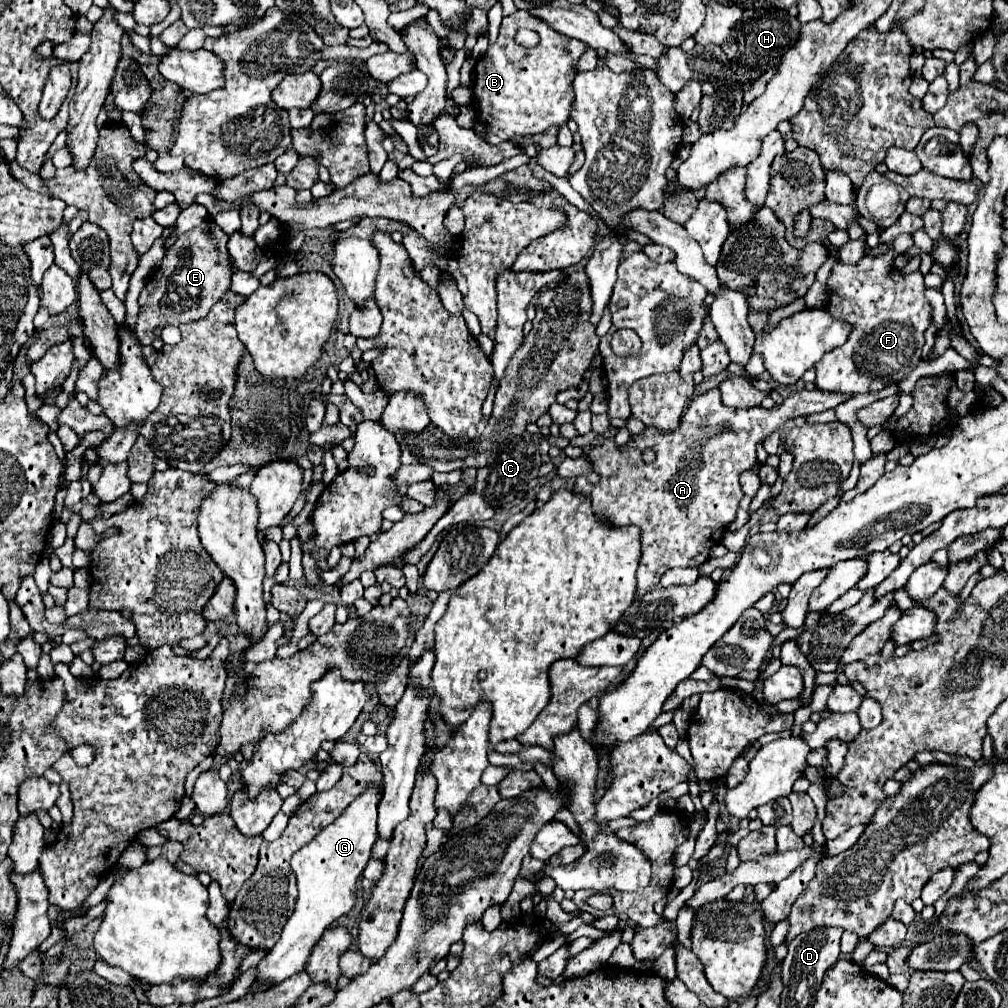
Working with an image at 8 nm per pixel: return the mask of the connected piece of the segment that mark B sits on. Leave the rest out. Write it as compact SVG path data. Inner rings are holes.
M518 10L506 16L500 26L498 40L488 46L486 54L478 58L472 82L472 106L474 126L482 124L490 144L510 140L514 134L538 134L548 126L564 126L570 118L570 106L574 100L572 80L576 76L578 58L584 54L584 42L566 38L546 26L546 22L530 16L526 10ZM518 28L530 28L540 34L536 48L524 48L514 42Z

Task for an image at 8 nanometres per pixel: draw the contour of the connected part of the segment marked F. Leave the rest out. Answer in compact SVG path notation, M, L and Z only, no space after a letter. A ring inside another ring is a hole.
M900 234L896 240L888 242L890 250L880 256L864 256L854 266L838 262L832 268L832 274L828 278L828 310L834 314L834 318L844 318L854 326L848 342L840 346L838 350L832 350L830 354L824 354L822 362L816 362L816 388L820 390L842 390L844 394L856 396L864 392L876 392L882 390L886 384L902 382L912 368L920 362L922 346L924 346L924 332L930 326L932 320L932 306L924 296L924 276L922 272L902 274L898 268L894 268L894 262L890 256L898 256L914 246L914 240L910 234Z

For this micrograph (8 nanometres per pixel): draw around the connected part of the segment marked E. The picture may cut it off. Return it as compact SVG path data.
M206 220L200 226L184 232L168 248L162 264L150 274L140 294L140 314L136 322L136 336L144 346L150 346L156 338L156 330L164 326L180 326L192 320L204 318L210 308L230 288L232 268L228 266L228 236L214 220Z

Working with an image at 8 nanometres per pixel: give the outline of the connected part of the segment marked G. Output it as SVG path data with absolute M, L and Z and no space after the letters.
M368 786L330 826L326 826L308 846L304 846L302 850L298 850L292 858L292 870L298 878L298 900L296 900L296 908L292 918L288 920L288 924L282 930L280 940L276 942L276 946L266 954L266 958L256 966L258 968L258 978L268 980L272 984L278 984L290 976L294 976L296 972L304 970L306 958L310 956L310 950L314 948L314 944L318 942L318 938L322 938L326 926L334 924L340 916L348 914L356 902L356 880L362 874L362 870L366 868L368 860L370 860L370 850L376 842L376 806L382 798L382 788L380 786Z

